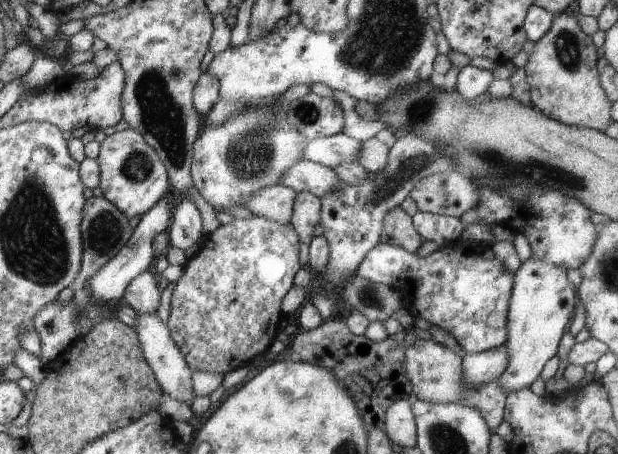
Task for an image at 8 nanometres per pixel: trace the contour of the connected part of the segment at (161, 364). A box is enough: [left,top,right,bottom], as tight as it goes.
[133,313,196,407]

